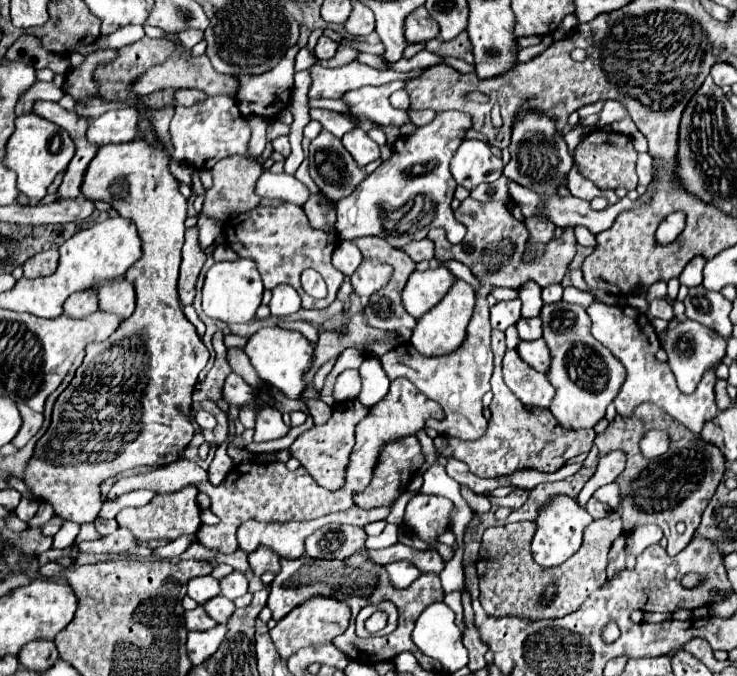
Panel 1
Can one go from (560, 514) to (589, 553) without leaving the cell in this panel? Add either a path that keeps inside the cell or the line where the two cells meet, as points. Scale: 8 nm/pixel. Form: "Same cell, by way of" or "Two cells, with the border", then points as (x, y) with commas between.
Two cells, with the border (534, 521), (536, 531), (531, 541), (533, 557), (543, 567), (554, 567), (567, 561), (569, 557), (572, 557), (581, 548), (584, 532), (594, 520)

